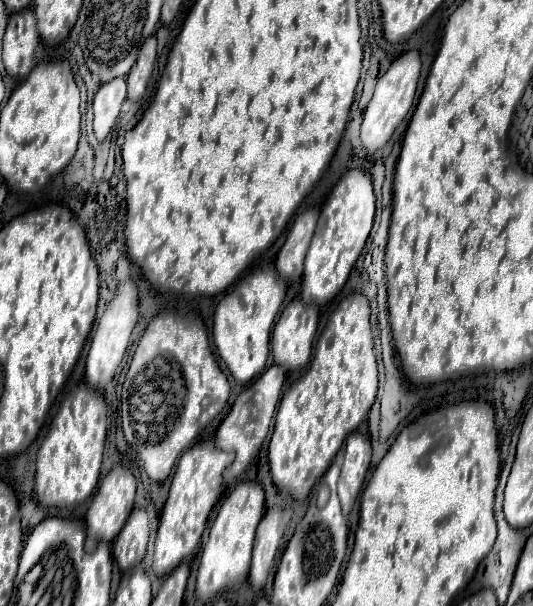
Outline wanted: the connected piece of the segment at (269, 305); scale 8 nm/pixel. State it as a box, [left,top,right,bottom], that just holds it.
[213,265,287,383]

